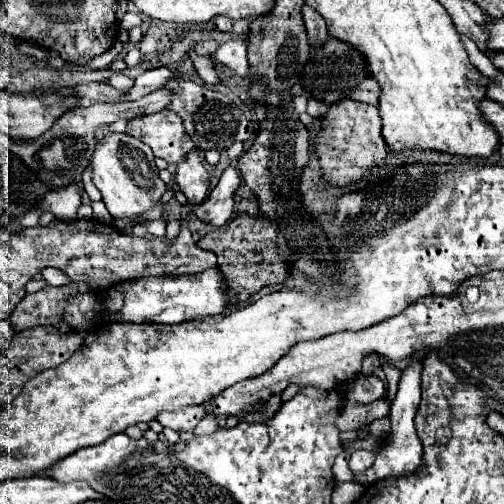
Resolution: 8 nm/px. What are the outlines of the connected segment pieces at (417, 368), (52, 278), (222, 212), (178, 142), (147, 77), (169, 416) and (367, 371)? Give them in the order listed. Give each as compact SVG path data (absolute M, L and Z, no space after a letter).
M419 361L411 363L403 373L401 373L401 381L399 381L399 391L393 399L393 405L390 407L389 419L391 421L391 431L389 434L389 441L387 445L377 453L377 459L373 463L373 467L369 467L367 471L363 473L357 473L353 477L355 483L359 485L371 485L379 479L385 479L385 477L393 477L393 475L407 475L407 473L413 473L417 467L419 467L419 461L421 461L421 455L423 455L423 447L421 447L421 441L415 433L415 425L413 425L413 417L417 413L417 407L419 407L419 401L421 401L421 371L423 371L423 365Z
M47 267L41 271L43 273L43 279L49 283L49 285L55 285L55 287L61 287L61 285L67 285L71 279L59 271L59 269L53 269L53 267Z
M227 167L219 179L219 183L215 185L215 189L209 195L209 201L201 203L201 205L187 205L191 211L195 211L195 215L215 228L225 225L235 209L233 203L233 193L239 187L239 173L233 167Z
M169 109L131 119L125 133L147 143L153 149L155 157L165 159L169 165L185 159L187 153L195 147L183 127L181 117Z
M157 67L157 69L151 69L143 75L139 75L135 79L135 87L127 93L123 93L123 99L125 101L131 101L131 99L139 99L143 95L149 95L157 89L161 89L165 83L173 81L173 79L179 79L179 75L175 71L171 71L169 67Z
M199 405L199 407L183 407L183 409L177 409L177 411L161 411L157 415L157 421L163 425L163 427L171 427L175 431L193 431L195 425L205 417L207 409L205 405Z
M369 353L363 359L363 371L361 373L367 377L367 375L373 375L373 371L379 369L379 367L381 367L381 357L375 355L375 353Z

